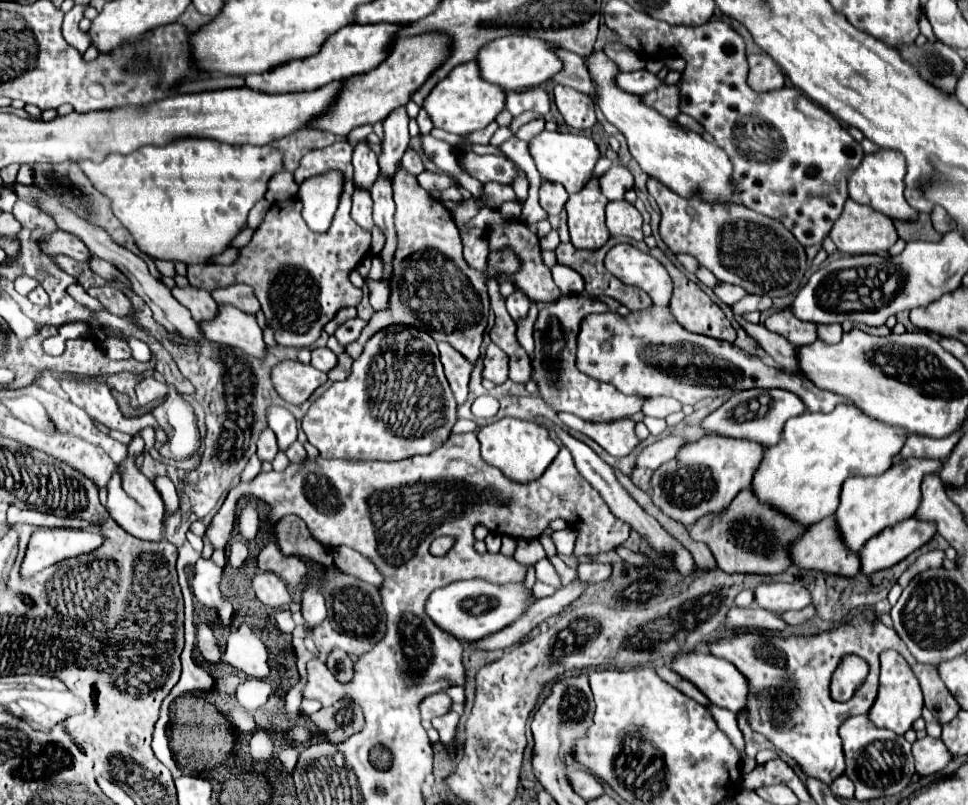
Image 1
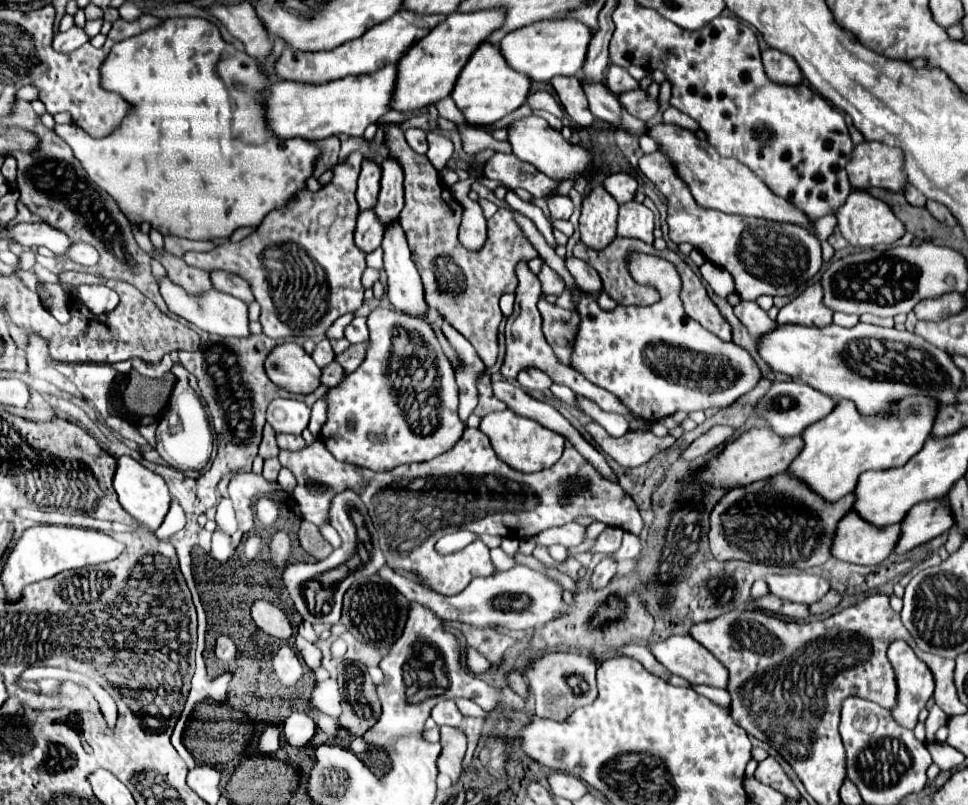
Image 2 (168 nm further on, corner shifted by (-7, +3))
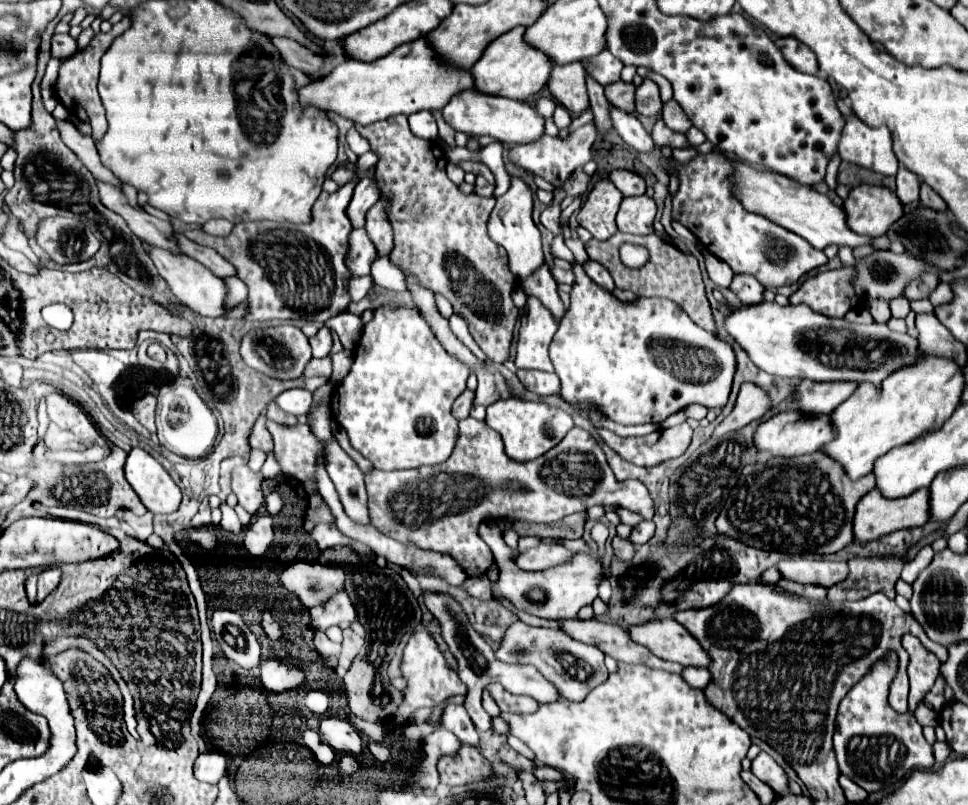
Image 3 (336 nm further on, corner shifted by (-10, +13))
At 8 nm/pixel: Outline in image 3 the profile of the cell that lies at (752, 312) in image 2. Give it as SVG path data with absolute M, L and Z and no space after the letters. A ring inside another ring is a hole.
M735 274L729 288L731 288L731 292L737 294L737 298L739 298L743 304L763 302L763 286L755 280L755 276Z

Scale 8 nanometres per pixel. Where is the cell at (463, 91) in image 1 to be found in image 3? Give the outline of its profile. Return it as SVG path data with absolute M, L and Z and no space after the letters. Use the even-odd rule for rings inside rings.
M517 26L507 34L499 36L497 40L493 40L483 52L483 56L475 62L471 72L475 78L475 88L479 92L493 96L507 96L513 100L525 100L529 96L535 96L547 84L551 76L551 68L553 68L553 60L545 52L527 44L525 26Z

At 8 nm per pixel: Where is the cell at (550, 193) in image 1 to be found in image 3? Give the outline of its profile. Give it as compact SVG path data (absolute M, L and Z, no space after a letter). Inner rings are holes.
M549 204L549 206L541 212L541 224L543 224L553 236L559 236L559 234L561 234L559 216L561 216L561 206L559 206L559 204Z

